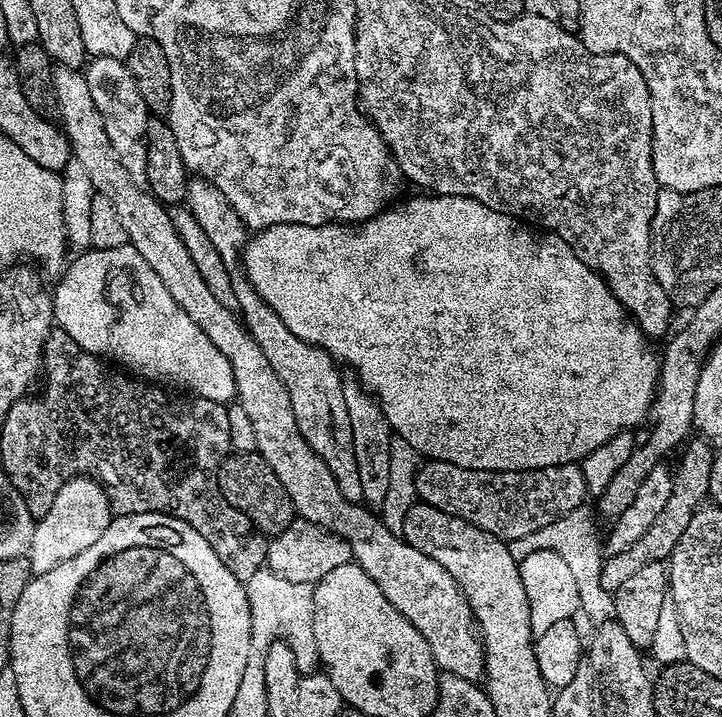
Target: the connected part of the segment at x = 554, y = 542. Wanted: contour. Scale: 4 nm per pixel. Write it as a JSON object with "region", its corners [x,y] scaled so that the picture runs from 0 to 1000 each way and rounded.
{"region":[[[814,706],[796,709],[789,711],[789,717],[762,728],[762,734],[751,734],[751,739],[740,739],[740,745],[729,745],[729,750],[702,755],[702,762],[706,767],[706,778],[717,784],[726,781],[729,773],[740,773],[740,767],[767,767],[767,773],[774,773],[791,796],[796,815],[801,816],[802,852],[810,854],[820,863],[821,872],[828,872],[837,869],[839,855],[831,849],[834,821],[828,808],[828,788],[834,781],[834,742],[825,738],[827,721],[823,714],[821,720]]]}

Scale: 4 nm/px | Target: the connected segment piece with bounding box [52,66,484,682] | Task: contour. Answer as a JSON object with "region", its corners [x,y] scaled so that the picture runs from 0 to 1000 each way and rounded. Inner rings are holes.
{"region":[[[82,92],[73,93],[72,102],[75,103],[75,131],[80,131],[80,153],[83,155],[80,172],[94,192],[101,219],[108,226],[114,226],[119,243],[125,243],[129,264],[137,272],[152,276],[158,293],[163,293],[163,304],[169,304],[169,315],[177,328],[177,339],[186,343],[186,349],[191,349],[191,354],[197,354],[197,360],[202,360],[208,377],[213,377],[213,382],[224,388],[230,406],[241,414],[241,421],[247,421],[247,427],[258,432],[265,448],[280,460],[280,466],[285,466],[285,471],[291,471],[291,477],[296,477],[296,483],[302,483],[313,505],[319,505],[319,516],[324,519],[324,538],[327,540],[325,562],[332,563],[335,572],[341,572],[341,579],[345,580],[352,594],[355,629],[363,639],[368,639],[374,656],[385,661],[385,672],[391,672],[396,689],[402,689],[402,700],[409,718],[414,724],[428,725],[432,731],[468,745],[479,755],[488,768],[488,781],[501,795],[507,795],[512,806],[518,806],[518,817],[529,823],[535,840],[540,840],[540,845],[546,845],[546,851],[551,851],[551,856],[557,856],[557,862],[562,862],[562,868],[568,868],[568,873],[573,873],[573,879],[579,879],[579,884],[590,890],[590,901],[596,901],[596,912],[611,939],[622,937],[634,940],[634,946],[655,951],[663,950],[670,941],[670,898],[665,894],[661,877],[657,874],[654,852],[640,823],[629,812],[629,806],[623,806],[623,801],[618,801],[618,795],[612,795],[607,784],[584,773],[584,767],[568,762],[558,746],[537,738],[530,724],[522,715],[521,720],[515,715],[519,713],[514,707],[482,697],[474,689],[474,683],[468,683],[468,672],[463,672],[463,661],[457,661],[452,644],[446,644],[446,639],[440,639],[440,633],[429,628],[424,611],[418,611],[413,600],[413,589],[407,589],[407,566],[402,566],[402,550],[396,550],[396,538],[391,538],[391,527],[385,527],[385,522],[380,522],[380,515],[374,512],[374,505],[368,505],[368,494],[363,494],[363,483],[357,483],[357,477],[352,477],[352,471],[343,467],[343,459],[334,442],[323,431],[307,427],[302,416],[296,416],[291,399],[285,399],[285,388],[274,382],[274,371],[269,371],[269,360],[263,360],[263,351],[258,349],[258,343],[252,343],[252,332],[247,332],[247,321],[241,321],[234,291],[223,285],[209,268],[186,255],[180,243],[175,243],[162,211],[158,209],[151,190],[147,188],[145,172],[141,170],[134,145],[130,142],[129,132],[125,131],[118,102],[104,95]]]}

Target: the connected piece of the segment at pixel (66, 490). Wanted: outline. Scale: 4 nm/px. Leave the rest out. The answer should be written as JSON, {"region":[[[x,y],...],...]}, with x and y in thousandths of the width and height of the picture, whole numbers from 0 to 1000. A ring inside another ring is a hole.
{"region":[[[105,664],[91,672],[86,683],[80,683],[75,706],[69,706],[69,711],[50,725],[47,750],[42,750],[37,774],[46,799],[51,803],[64,801],[64,795],[75,795],[75,789],[86,789],[86,784],[102,778],[102,773],[114,773],[114,767],[130,762],[157,722],[143,675],[119,664]]]}

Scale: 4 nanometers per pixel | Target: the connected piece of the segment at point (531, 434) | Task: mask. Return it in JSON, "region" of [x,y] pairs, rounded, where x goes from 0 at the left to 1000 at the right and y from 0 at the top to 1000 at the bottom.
{"region":[[[602,271],[576,272],[582,273],[562,280],[561,285],[550,283],[547,287],[533,289],[530,296],[492,312],[447,312],[446,315],[386,312],[385,315],[359,319],[350,328],[355,331],[350,335],[348,331],[335,347],[335,368],[338,363],[335,378],[343,386],[345,393],[349,395],[349,403],[368,420],[374,432],[380,432],[380,438],[385,438],[385,444],[391,444],[391,449],[396,449],[402,466],[413,466],[413,471],[418,471],[418,477],[429,477],[435,483],[440,483],[454,491],[461,502],[472,509],[483,508],[494,519],[489,520],[496,526],[499,534],[521,554],[529,577],[535,577],[535,589],[540,589],[544,604],[562,616],[568,616],[571,626],[583,637],[611,642],[612,644],[629,644],[629,650],[645,650],[645,656],[684,656],[686,658],[745,656],[756,650],[799,646],[823,628],[828,628],[839,616],[845,616],[845,611],[850,611],[856,604],[885,598],[896,587],[903,556],[909,552],[909,538],[914,534],[914,503],[910,492],[903,492],[892,481],[895,478],[892,464],[888,463],[881,448],[874,445],[870,437],[864,434],[864,428],[856,421],[856,416],[850,416],[850,410],[842,402],[842,395],[823,375],[812,371],[812,365],[806,365],[806,360],[801,360],[801,354],[795,354],[795,349],[789,349],[789,343],[784,343],[784,338],[778,338],[778,332],[766,329],[763,324],[738,321],[727,308],[713,301],[695,298],[690,293],[679,293],[679,287],[668,287],[668,282],[662,282],[657,276],[607,273]]]}

